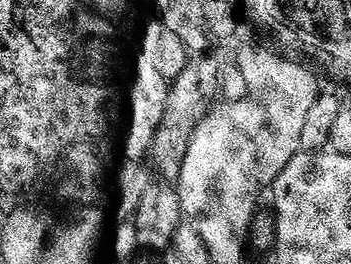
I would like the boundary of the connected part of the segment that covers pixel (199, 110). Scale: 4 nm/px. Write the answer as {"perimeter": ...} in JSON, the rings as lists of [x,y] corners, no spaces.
{"perimeter":[[[193,57],[183,69],[183,73],[179,73],[169,83],[167,105],[163,109],[163,117],[155,129],[151,148],[151,163],[153,159],[154,169],[165,178],[162,180],[176,180],[195,125],[199,125],[201,118],[209,112],[210,107],[214,106],[215,100],[218,98],[216,95],[219,95],[222,78],[222,72],[220,70],[217,72],[215,60]]]}

